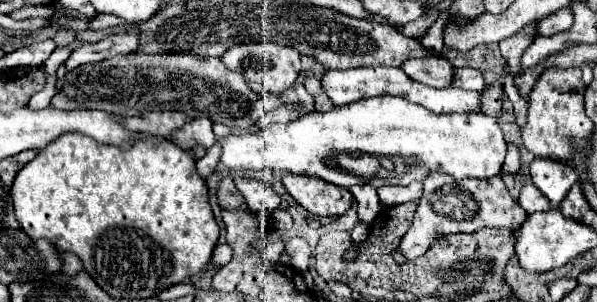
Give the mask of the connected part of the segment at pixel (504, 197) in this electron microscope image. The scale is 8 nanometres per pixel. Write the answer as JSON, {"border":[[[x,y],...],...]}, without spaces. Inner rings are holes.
{"border":[[[429,174],[425,178],[425,190],[415,212],[413,226],[403,236],[399,250],[407,260],[421,256],[437,236],[455,232],[475,232],[481,228],[517,228],[525,222],[527,214],[511,198],[501,176],[493,178],[465,178],[461,182],[447,178],[445,174]]]}

